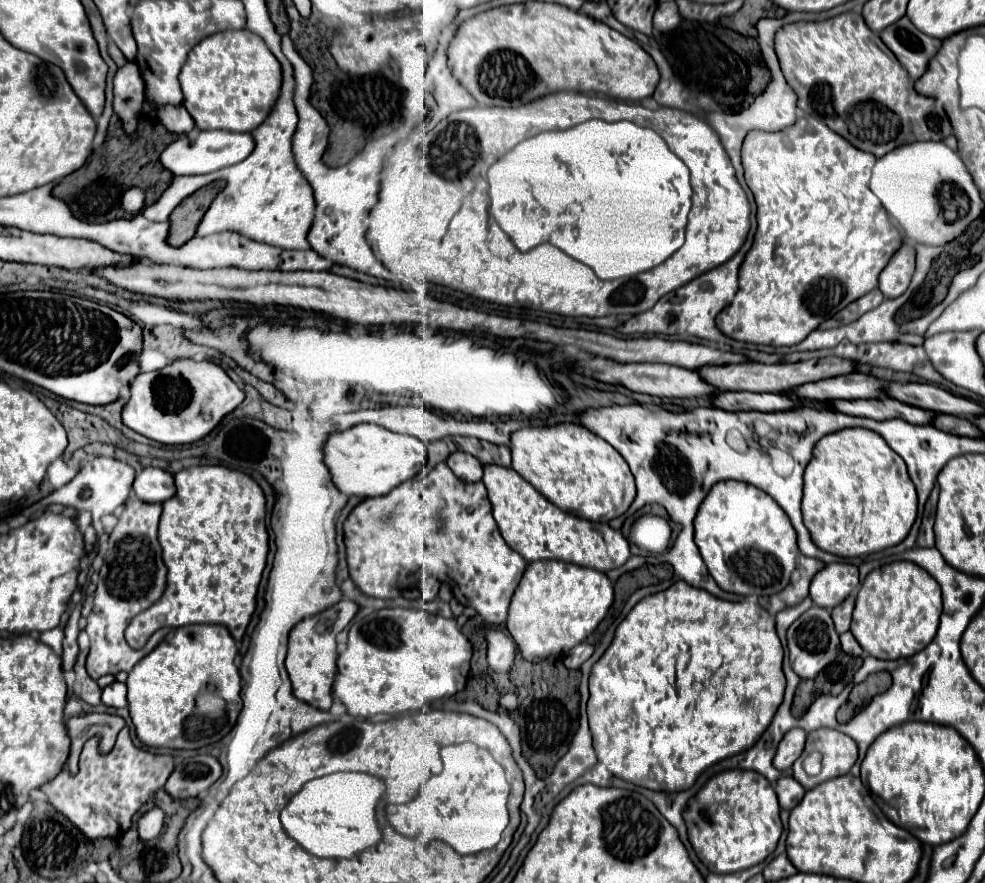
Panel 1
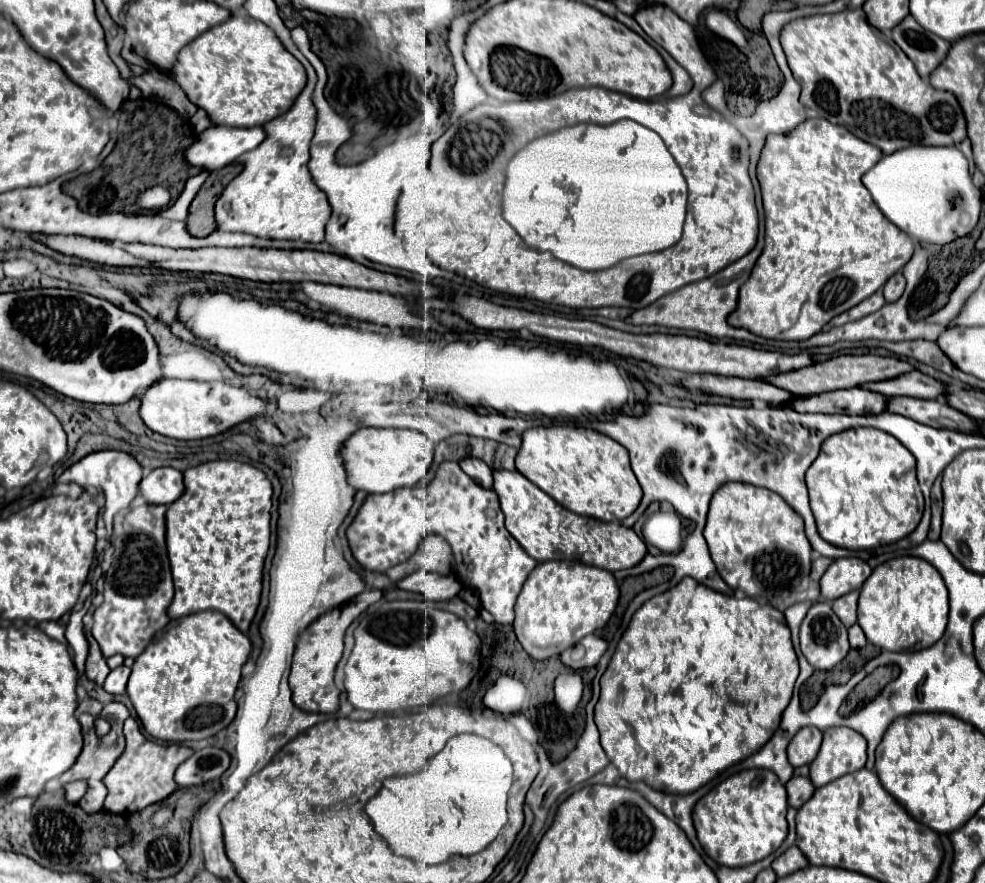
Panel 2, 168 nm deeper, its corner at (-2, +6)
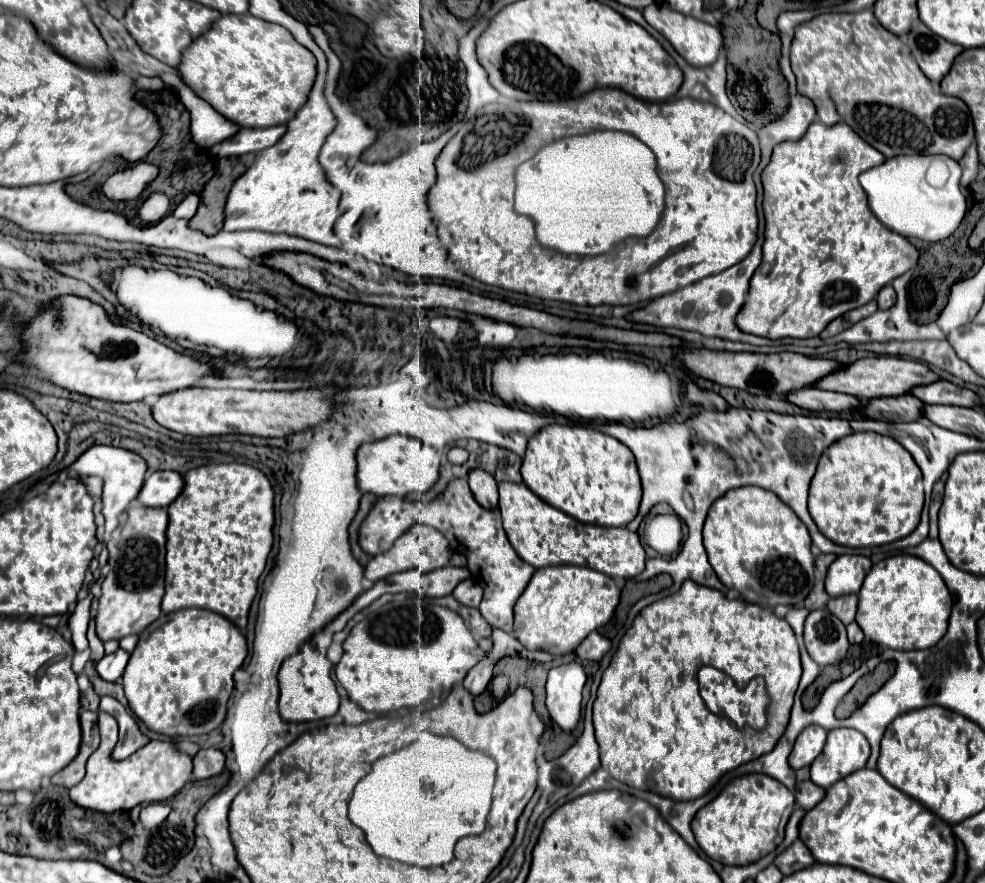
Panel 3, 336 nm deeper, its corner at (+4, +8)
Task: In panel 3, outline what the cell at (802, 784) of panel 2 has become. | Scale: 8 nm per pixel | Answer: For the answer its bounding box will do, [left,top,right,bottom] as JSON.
[797,780,825,810]

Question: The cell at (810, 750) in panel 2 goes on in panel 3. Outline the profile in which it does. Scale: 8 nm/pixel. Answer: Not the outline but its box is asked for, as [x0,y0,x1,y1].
[789,726,827,770]

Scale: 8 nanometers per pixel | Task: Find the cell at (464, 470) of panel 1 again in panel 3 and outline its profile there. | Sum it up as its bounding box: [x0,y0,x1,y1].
[469,470,499,508]

